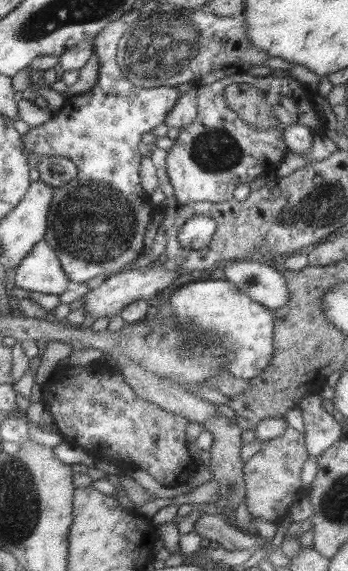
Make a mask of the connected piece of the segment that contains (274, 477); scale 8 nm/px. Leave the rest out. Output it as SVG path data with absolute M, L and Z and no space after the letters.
M285 426L283 433L270 440L263 440L259 450L243 462L244 503L253 517L277 521L288 507L305 493L299 473L306 457L303 434L292 426Z

